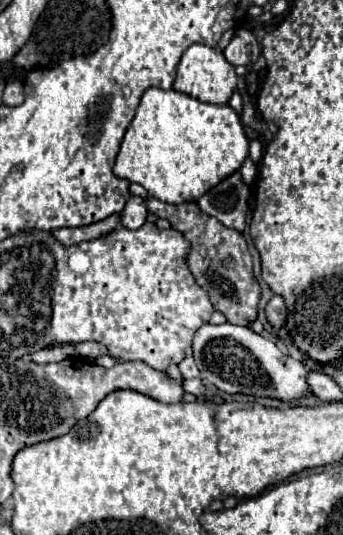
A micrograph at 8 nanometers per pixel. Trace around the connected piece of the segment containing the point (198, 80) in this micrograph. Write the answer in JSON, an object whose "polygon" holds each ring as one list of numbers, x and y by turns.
{"polygon":[[191,45,177,65,173,89,205,103,227,103,233,91,237,89,237,73,235,67,223,57,219,49,213,49,209,45]]}

